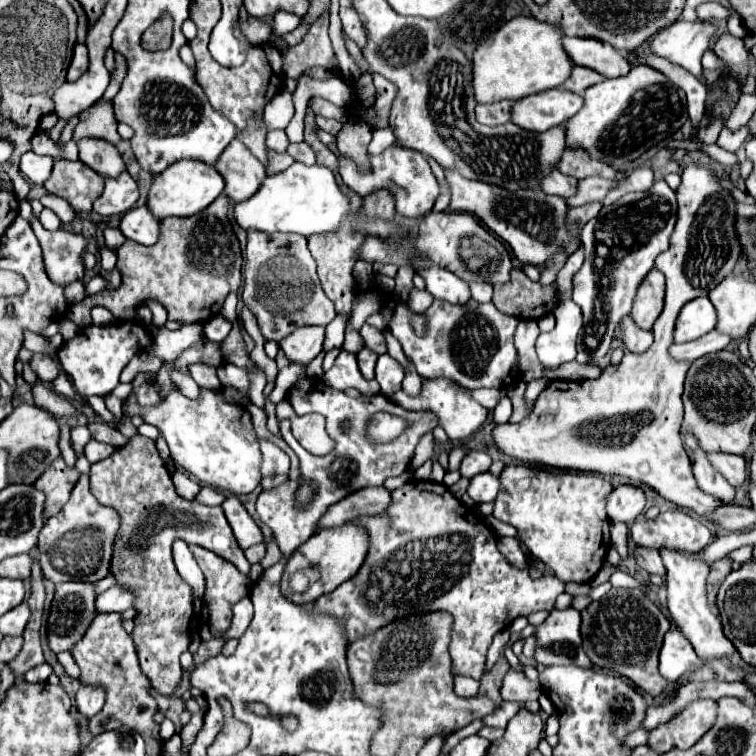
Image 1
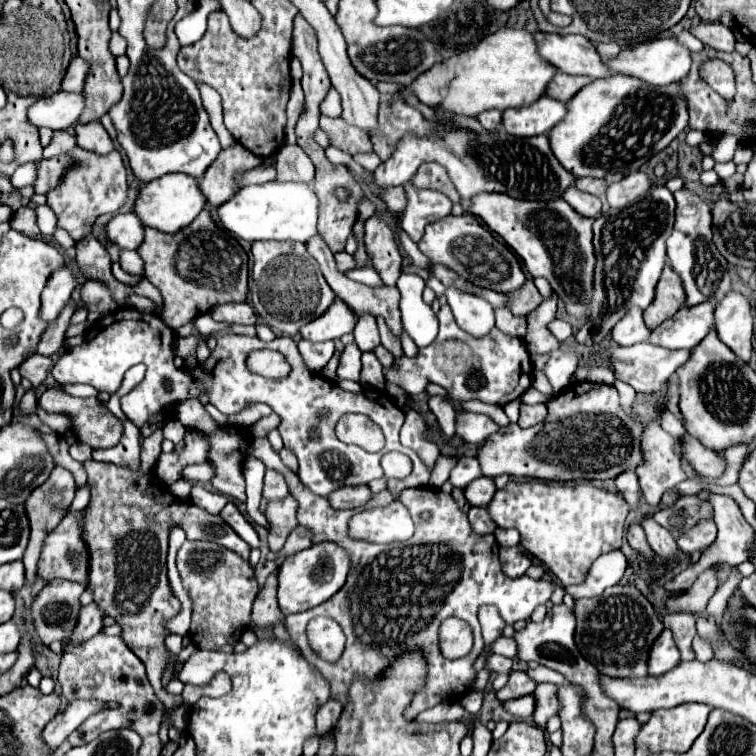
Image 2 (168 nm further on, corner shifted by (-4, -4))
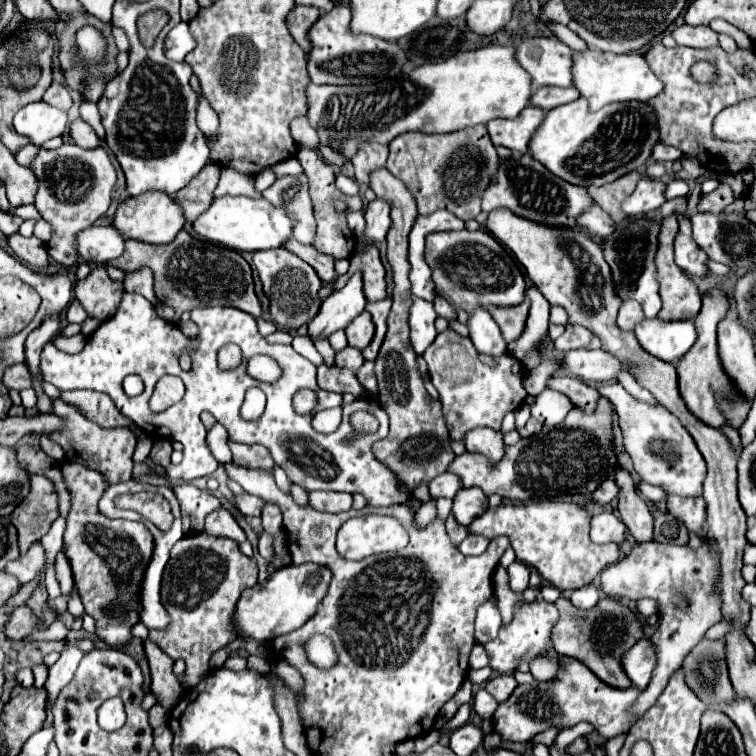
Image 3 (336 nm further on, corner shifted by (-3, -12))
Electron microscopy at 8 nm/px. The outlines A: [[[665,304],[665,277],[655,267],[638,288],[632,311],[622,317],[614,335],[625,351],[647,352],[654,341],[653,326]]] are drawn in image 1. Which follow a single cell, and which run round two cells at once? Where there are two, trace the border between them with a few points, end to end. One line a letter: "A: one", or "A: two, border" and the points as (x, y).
A: two, border (629, 314), (631, 319), (640, 327), (652, 331)

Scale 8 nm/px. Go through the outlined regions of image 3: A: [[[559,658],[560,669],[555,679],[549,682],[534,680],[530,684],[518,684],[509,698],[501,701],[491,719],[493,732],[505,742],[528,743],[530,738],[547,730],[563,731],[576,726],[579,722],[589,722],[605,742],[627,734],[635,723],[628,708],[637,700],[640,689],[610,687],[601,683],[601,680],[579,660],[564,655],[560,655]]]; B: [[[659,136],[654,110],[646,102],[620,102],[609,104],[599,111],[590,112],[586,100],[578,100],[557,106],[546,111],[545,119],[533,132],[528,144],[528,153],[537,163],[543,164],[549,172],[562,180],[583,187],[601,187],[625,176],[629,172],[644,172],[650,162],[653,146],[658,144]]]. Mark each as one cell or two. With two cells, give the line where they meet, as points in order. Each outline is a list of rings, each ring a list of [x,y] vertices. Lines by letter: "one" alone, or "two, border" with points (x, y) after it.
A: one
B: one

